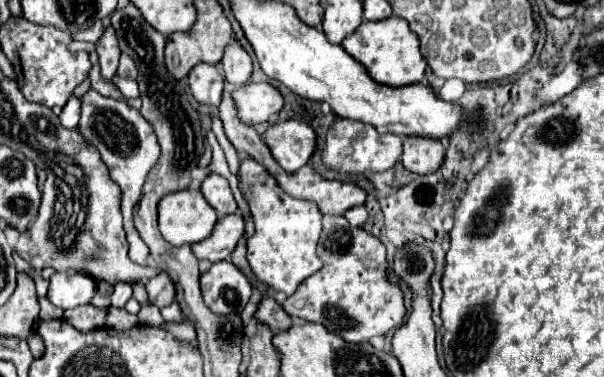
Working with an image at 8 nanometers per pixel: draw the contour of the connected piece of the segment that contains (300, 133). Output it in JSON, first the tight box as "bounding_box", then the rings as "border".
{"bounding_box":[262,120,316,172],"border":[[[284,120],[270,126],[262,134],[262,140],[270,148],[276,162],[288,172],[302,168],[310,160],[316,146],[314,130],[300,120]]]}

